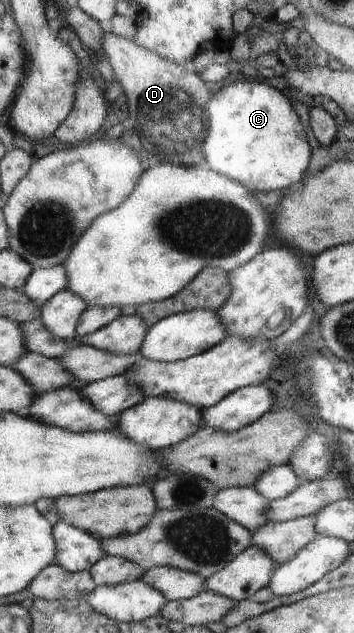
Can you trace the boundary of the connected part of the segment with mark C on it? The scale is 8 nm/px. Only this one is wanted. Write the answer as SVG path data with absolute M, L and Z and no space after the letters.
M264 80L237 81L217 91L209 101L209 118L203 165L214 173L245 181L253 193L287 189L303 177L311 161L305 129L289 99Z

